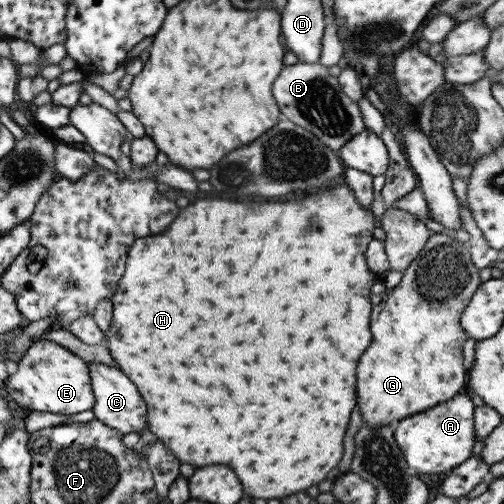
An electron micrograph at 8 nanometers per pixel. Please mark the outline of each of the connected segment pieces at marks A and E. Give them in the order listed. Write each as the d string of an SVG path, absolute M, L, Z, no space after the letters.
M461 392L444 403L395 423L395 441L415 473L440 474L456 468L472 456L476 441L474 410L470 393Z
M50 340L33 342L18 363L13 365L9 378L1 383L9 400L14 400L24 410L50 412L71 416L93 410L93 393L88 363Z

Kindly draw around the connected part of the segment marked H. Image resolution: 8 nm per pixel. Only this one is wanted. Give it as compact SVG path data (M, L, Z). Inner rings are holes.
M334 184L304 200L292 202L262 202L242 204L230 200L198 200L181 209L178 218L164 232L136 239L130 247L125 272L112 297L112 320L105 343L117 366L138 386L138 392L148 404L148 428L172 451L181 463L195 468L206 464L228 464L240 478L247 496L283 499L305 491L326 479L326 474L338 466L344 448L342 440L356 406L356 364L370 346L370 288L379 280L366 264L366 248L374 240L373 230L380 228L380 217L364 208L346 185ZM222 326L230 326L234 340L222 340Z

